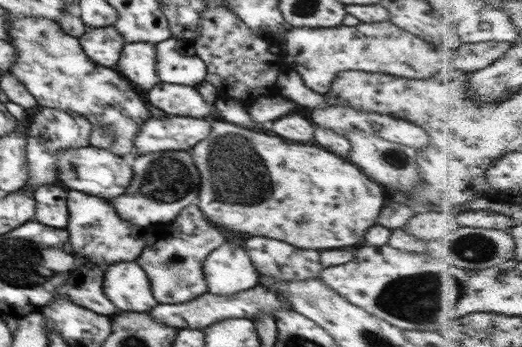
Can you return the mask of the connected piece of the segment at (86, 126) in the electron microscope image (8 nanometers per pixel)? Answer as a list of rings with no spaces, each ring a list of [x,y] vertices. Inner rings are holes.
[[[39,105],[35,107],[33,120],[28,124],[27,145],[25,146],[30,173],[27,187],[37,189],[39,185],[55,184],[55,181],[58,181],[58,175],[54,155],[59,150],[89,146],[92,128],[92,123],[85,116],[78,113]]]

